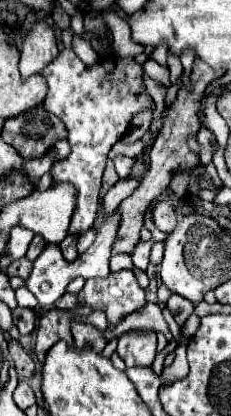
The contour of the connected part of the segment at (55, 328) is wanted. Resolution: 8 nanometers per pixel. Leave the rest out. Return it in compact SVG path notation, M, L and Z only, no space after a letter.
M49 309L41 321L39 321L39 329L37 329L37 343L35 343L35 351L39 361L43 361L47 349L59 341L65 339L69 345L73 345L73 337L71 337L71 315L67 309Z

